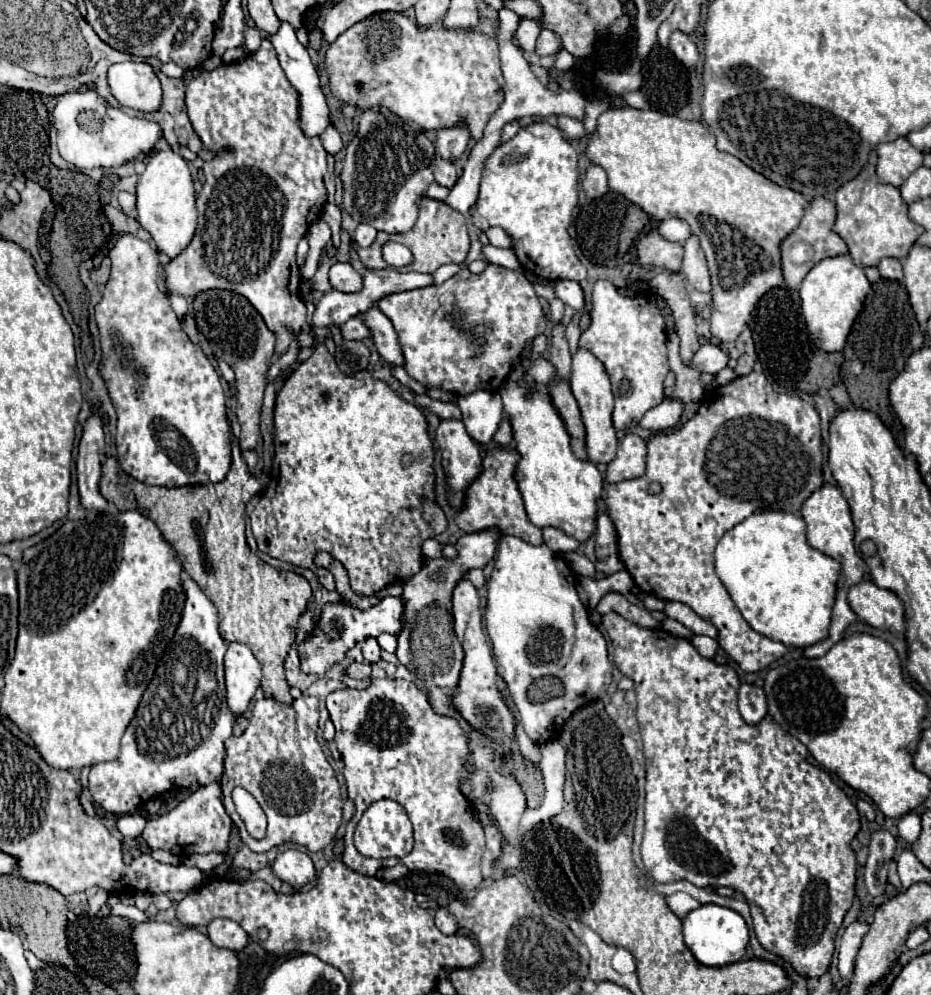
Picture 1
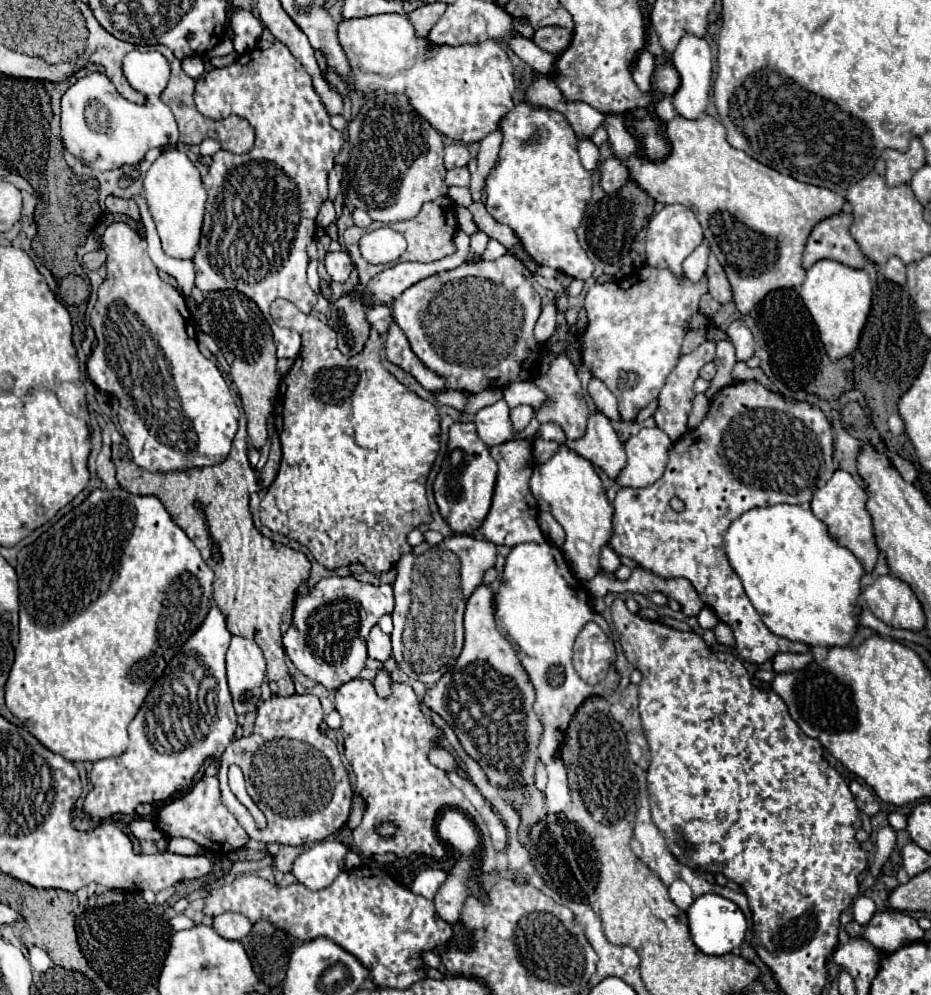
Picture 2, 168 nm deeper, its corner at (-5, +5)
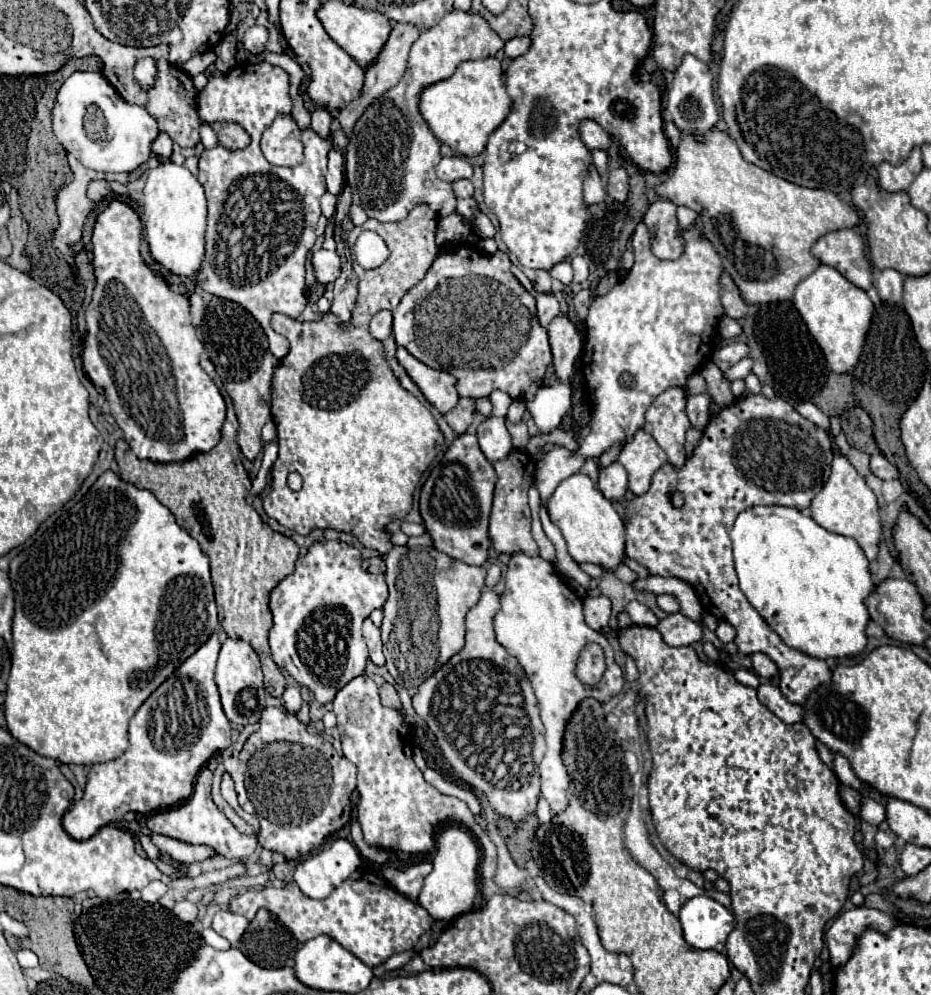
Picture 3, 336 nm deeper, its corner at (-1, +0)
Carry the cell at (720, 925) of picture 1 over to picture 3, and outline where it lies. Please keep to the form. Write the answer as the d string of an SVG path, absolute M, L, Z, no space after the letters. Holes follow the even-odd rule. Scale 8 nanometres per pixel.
M695 896L679 912L683 936L699 950L723 952L729 934L735 930L735 916L709 896Z

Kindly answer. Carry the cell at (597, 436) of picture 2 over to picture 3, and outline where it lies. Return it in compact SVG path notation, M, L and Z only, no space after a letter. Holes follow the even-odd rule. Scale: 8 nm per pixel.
M619 462L599 468L599 490L607 500L623 500L627 492L627 472Z

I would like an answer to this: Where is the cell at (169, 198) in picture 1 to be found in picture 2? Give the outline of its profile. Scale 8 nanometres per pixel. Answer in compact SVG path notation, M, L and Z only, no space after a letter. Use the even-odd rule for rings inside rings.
M167 149L157 157L157 161L147 171L143 187L145 187L143 197L149 203L149 211L157 225L163 251L169 257L193 259L199 249L201 223L203 223L205 201L207 201L207 191L203 187L197 167L189 161L185 153L177 149Z

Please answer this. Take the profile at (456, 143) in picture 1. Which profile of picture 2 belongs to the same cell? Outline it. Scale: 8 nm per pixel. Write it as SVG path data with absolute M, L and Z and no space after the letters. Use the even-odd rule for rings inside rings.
M451 143L449 147L445 147L445 169L467 167L469 161L471 161L471 155L467 151L467 145Z

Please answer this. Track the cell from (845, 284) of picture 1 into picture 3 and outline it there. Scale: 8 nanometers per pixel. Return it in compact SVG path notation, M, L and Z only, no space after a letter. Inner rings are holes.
M821 264L811 276L807 276L795 290L793 298L795 308L799 310L801 318L805 320L811 336L821 346L829 368L837 374L849 372L863 350L865 334L871 324L873 316L873 302L869 300L867 292L851 284L843 274L835 268Z

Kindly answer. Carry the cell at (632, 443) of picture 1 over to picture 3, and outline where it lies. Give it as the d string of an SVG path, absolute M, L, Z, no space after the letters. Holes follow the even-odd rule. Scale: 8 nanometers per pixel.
M639 430L631 442L627 442L619 454L617 460L629 474L629 490L633 494L645 494L649 490L653 474L667 462L667 456L647 434L645 430Z

